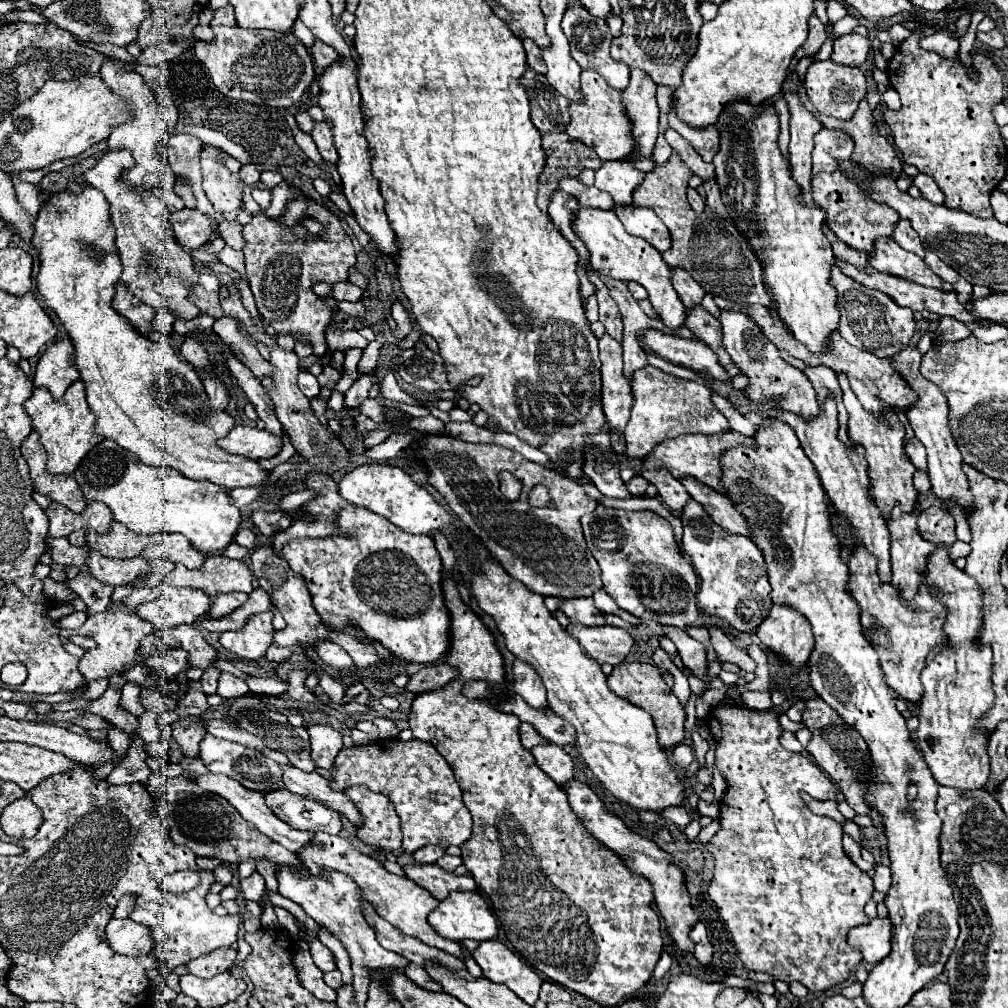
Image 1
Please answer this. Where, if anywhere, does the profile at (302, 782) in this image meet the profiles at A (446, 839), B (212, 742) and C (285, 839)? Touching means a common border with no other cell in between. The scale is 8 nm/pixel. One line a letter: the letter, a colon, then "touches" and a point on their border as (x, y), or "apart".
A: touches (334, 788)
B: touches (281, 776)
C: apart

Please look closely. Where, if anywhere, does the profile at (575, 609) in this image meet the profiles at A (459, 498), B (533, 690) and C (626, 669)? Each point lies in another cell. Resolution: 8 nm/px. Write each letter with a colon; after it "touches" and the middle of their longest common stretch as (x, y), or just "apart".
A: touches (578, 597)
B: apart
C: apart

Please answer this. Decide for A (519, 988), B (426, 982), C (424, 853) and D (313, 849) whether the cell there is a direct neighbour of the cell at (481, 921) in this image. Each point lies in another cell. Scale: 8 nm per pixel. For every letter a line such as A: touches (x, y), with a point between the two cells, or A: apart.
A: touches (487, 940)
B: apart
C: apart
D: touches (434, 929)

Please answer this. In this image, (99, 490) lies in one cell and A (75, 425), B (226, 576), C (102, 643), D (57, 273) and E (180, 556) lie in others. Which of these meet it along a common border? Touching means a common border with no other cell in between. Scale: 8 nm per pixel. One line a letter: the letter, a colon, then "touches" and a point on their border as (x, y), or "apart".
A: touches (87, 453)
B: touches (213, 553)
C: apart
D: touches (166, 466)
E: touches (188, 540)

